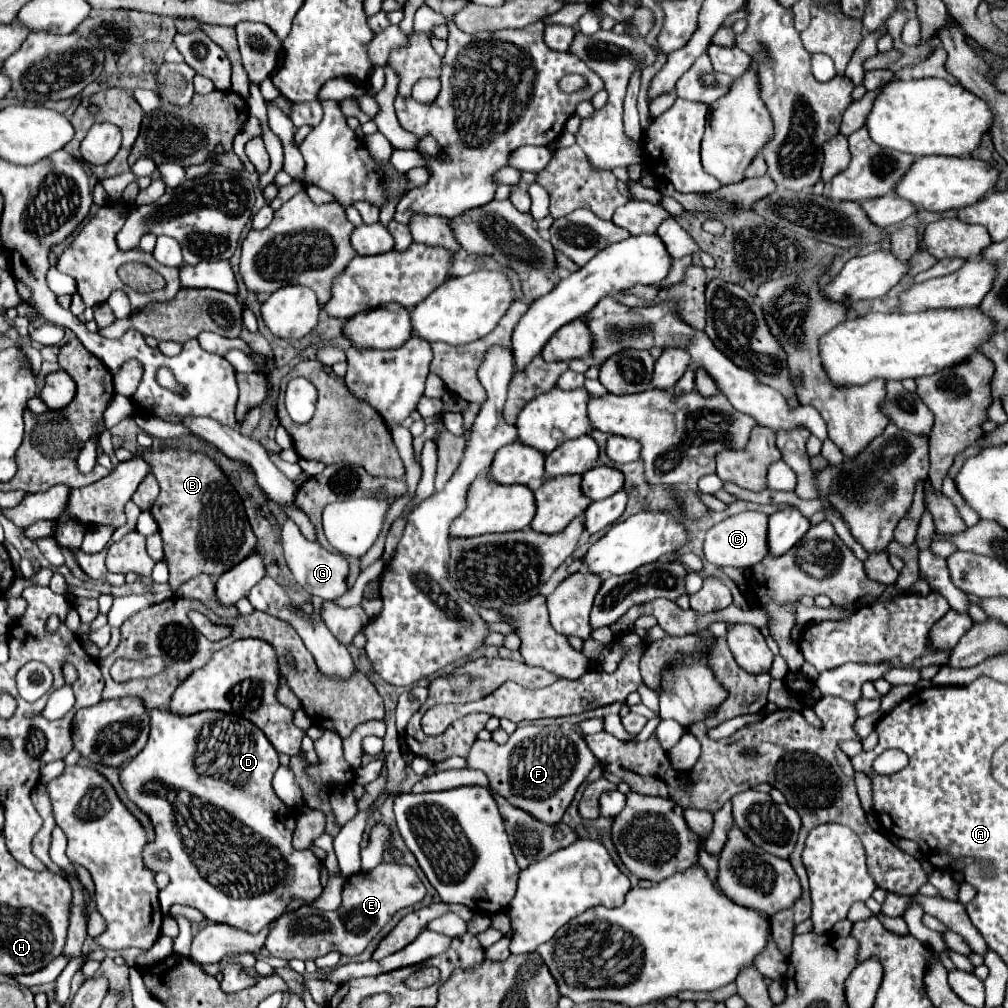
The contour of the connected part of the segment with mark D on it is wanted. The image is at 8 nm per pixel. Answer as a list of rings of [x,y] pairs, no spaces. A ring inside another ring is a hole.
[[[154,710],[150,712],[150,738],[146,742],[146,746],[142,748],[142,752],[138,752],[138,756],[134,756],[120,772],[120,784],[128,796],[130,802],[134,802],[154,824],[156,830],[156,840],[148,842],[142,850],[142,858],[144,864],[154,872],[166,872],[170,876],[170,884],[160,890],[158,900],[160,908],[164,915],[169,913],[172,905],[186,905],[198,910],[202,910],[206,914],[206,918],[212,918],[214,922],[220,924],[230,924],[234,928],[246,931],[248,933],[258,933],[266,924],[270,924],[276,916],[280,916],[280,912],[286,910],[286,906],[294,900],[304,900],[308,904],[312,904],[314,900],[318,900],[318,896],[322,894],[322,884],[320,884],[320,870],[322,870],[322,860],[312,852],[312,850],[296,850],[292,846],[292,834],[296,828],[292,828],[292,818],[288,816],[288,812],[284,812],[282,806],[286,806],[274,792],[272,788],[272,776],[274,770],[278,768],[278,752],[274,750],[274,746],[266,740],[264,732],[260,732],[250,720],[236,716],[236,714],[224,714],[224,712],[214,712],[214,710],[206,710],[206,712],[198,712],[194,716],[172,716],[168,714],[168,710]],[[202,806],[210,806],[210,814],[202,812]],[[158,850],[168,850],[170,852],[170,862],[166,864],[158,864],[158,860],[154,860],[154,852]]]

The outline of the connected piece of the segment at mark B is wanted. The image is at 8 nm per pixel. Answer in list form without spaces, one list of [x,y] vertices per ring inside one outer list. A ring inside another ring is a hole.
[[[146,450],[144,460],[150,464],[152,474],[156,476],[160,484],[160,494],[152,506],[152,516],[158,522],[160,536],[164,540],[164,552],[166,562],[170,568],[170,590],[172,594],[178,594],[178,588],[188,582],[190,578],[198,574],[208,576],[222,576],[236,564],[240,564],[246,556],[250,556],[256,548],[256,536],[252,534],[252,528],[248,524],[242,500],[238,492],[232,488],[230,480],[222,474],[219,466],[214,464],[206,454],[188,452],[188,450]]]

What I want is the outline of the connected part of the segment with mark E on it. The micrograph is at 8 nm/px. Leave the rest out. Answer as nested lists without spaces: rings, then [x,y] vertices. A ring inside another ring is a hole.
[[[382,862],[378,868],[370,872],[358,872],[346,880],[342,906],[338,910],[324,912],[318,908],[304,906],[276,918],[272,930],[266,936],[264,948],[272,956],[284,960],[292,960],[292,958],[316,960],[318,956],[324,956],[332,948],[340,950],[340,954],[356,956],[382,930],[382,926],[392,918],[396,910],[420,902],[424,894],[426,888],[410,866],[398,862]]]

